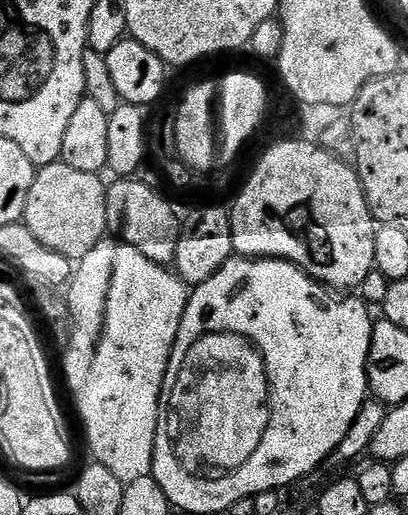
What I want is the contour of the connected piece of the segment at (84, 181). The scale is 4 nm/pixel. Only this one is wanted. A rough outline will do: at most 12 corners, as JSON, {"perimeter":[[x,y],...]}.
{"perimeter":[[56,161],[36,171],[23,225],[79,260],[110,227],[106,182]]}

